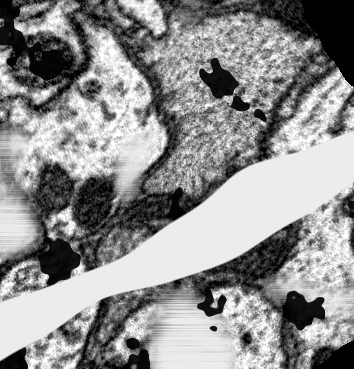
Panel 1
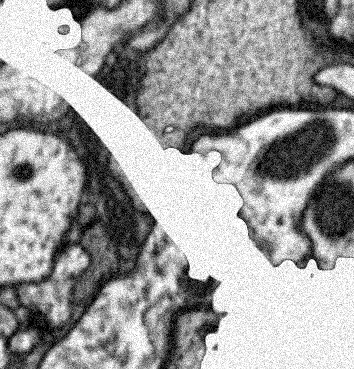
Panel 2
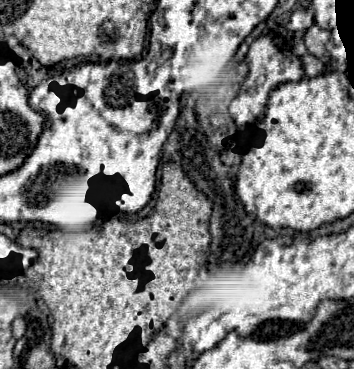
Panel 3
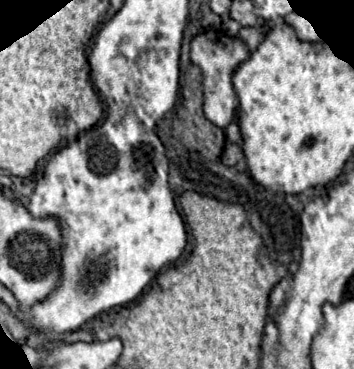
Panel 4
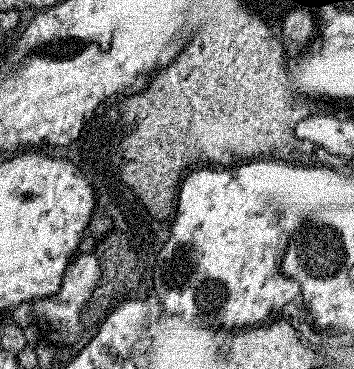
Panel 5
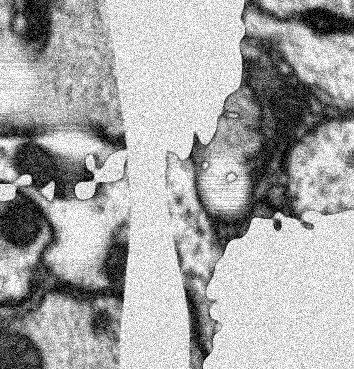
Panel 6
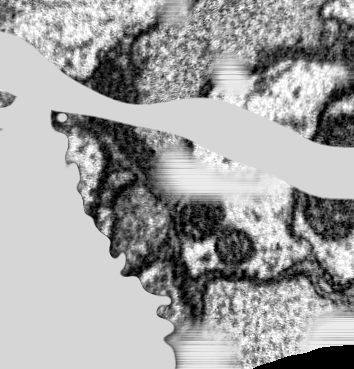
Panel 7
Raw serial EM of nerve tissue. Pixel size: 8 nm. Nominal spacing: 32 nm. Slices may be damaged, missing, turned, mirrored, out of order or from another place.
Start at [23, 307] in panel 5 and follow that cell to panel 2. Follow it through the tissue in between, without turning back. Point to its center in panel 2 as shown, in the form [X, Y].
[6, 296]

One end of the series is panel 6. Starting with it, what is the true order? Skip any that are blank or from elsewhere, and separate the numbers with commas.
6, 2, 3, 4, 5, 1, 7

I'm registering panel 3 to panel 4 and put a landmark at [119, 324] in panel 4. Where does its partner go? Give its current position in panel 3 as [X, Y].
[46, 240]

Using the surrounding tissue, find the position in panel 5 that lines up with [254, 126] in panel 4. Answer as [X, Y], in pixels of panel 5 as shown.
[66, 238]

